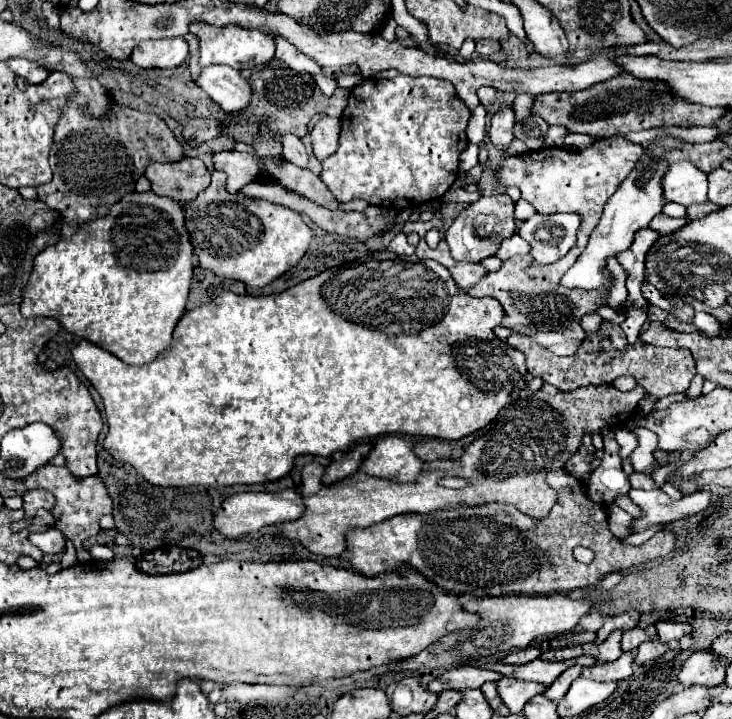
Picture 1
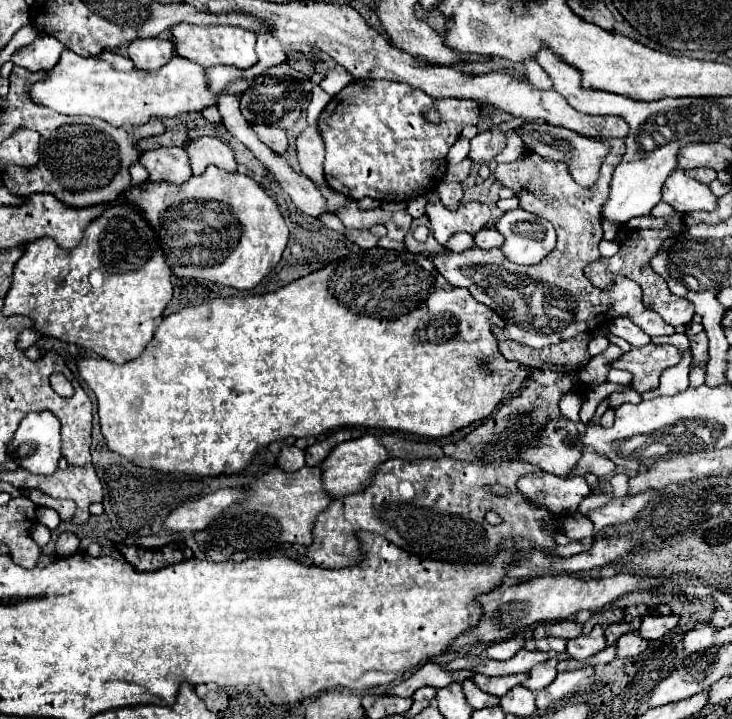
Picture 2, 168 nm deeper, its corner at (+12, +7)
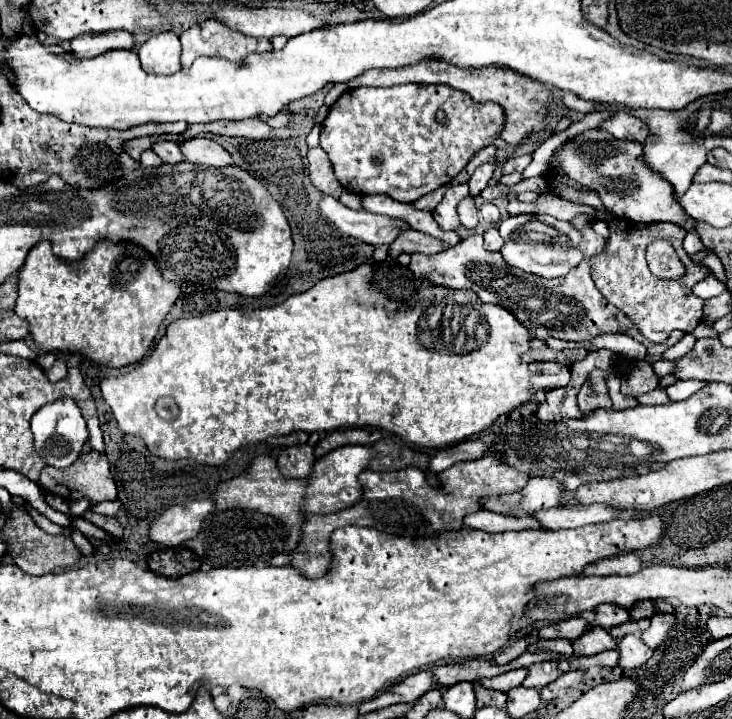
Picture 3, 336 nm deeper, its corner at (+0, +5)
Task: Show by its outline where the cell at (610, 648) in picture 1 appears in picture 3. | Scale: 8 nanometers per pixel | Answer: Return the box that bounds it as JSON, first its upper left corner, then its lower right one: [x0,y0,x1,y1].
[574,628,616,656]

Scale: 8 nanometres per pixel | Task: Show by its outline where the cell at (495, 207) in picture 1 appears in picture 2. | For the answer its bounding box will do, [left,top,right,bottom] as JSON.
[426,196,492,244]

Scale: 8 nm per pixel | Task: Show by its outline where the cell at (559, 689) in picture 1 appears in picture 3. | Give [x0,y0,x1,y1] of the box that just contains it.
[522,660,560,690]

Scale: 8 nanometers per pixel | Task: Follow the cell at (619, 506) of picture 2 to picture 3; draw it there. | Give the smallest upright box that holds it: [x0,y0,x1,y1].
[532,504,618,530]

